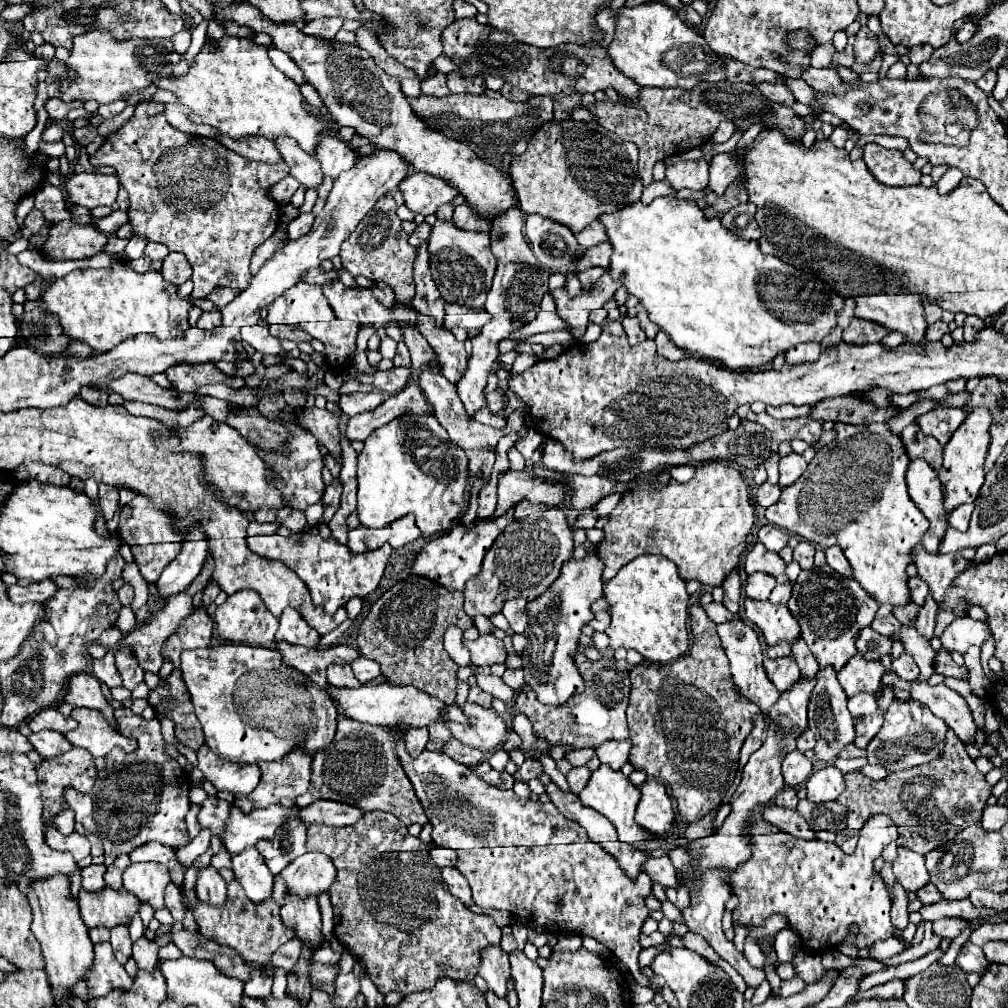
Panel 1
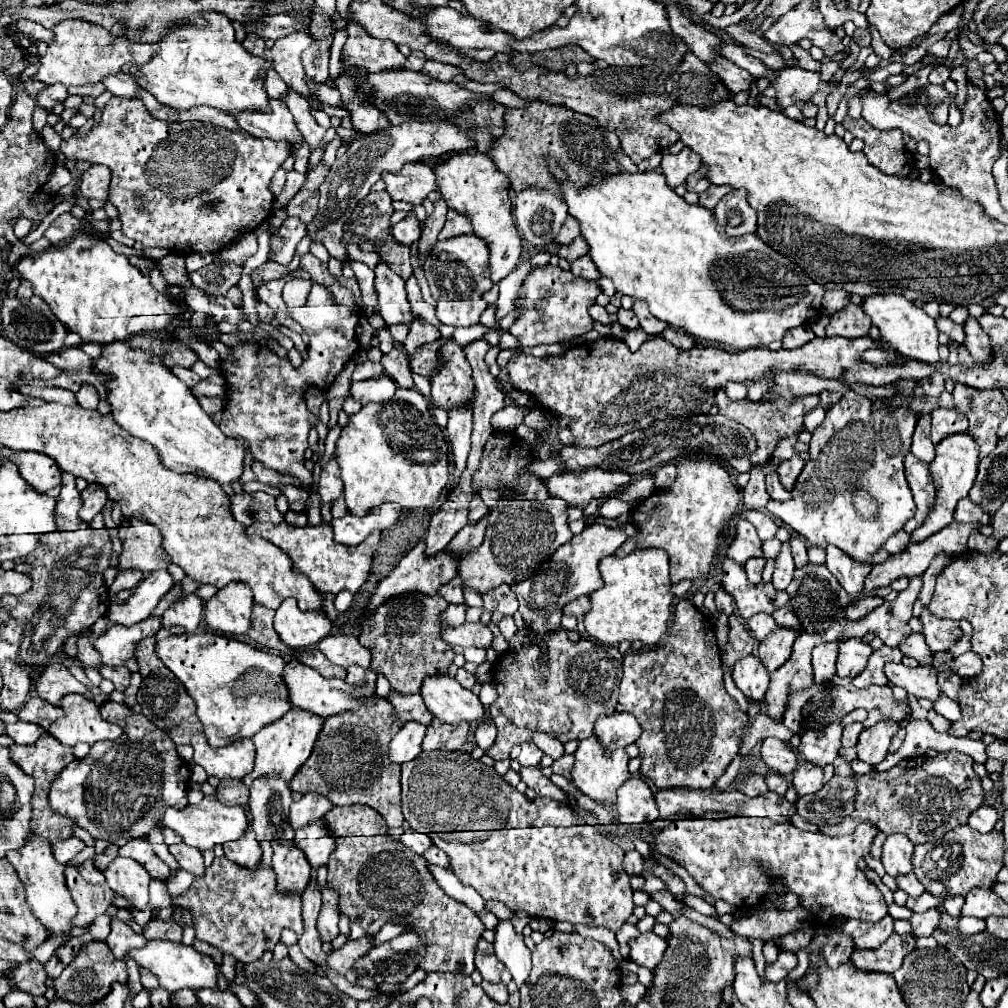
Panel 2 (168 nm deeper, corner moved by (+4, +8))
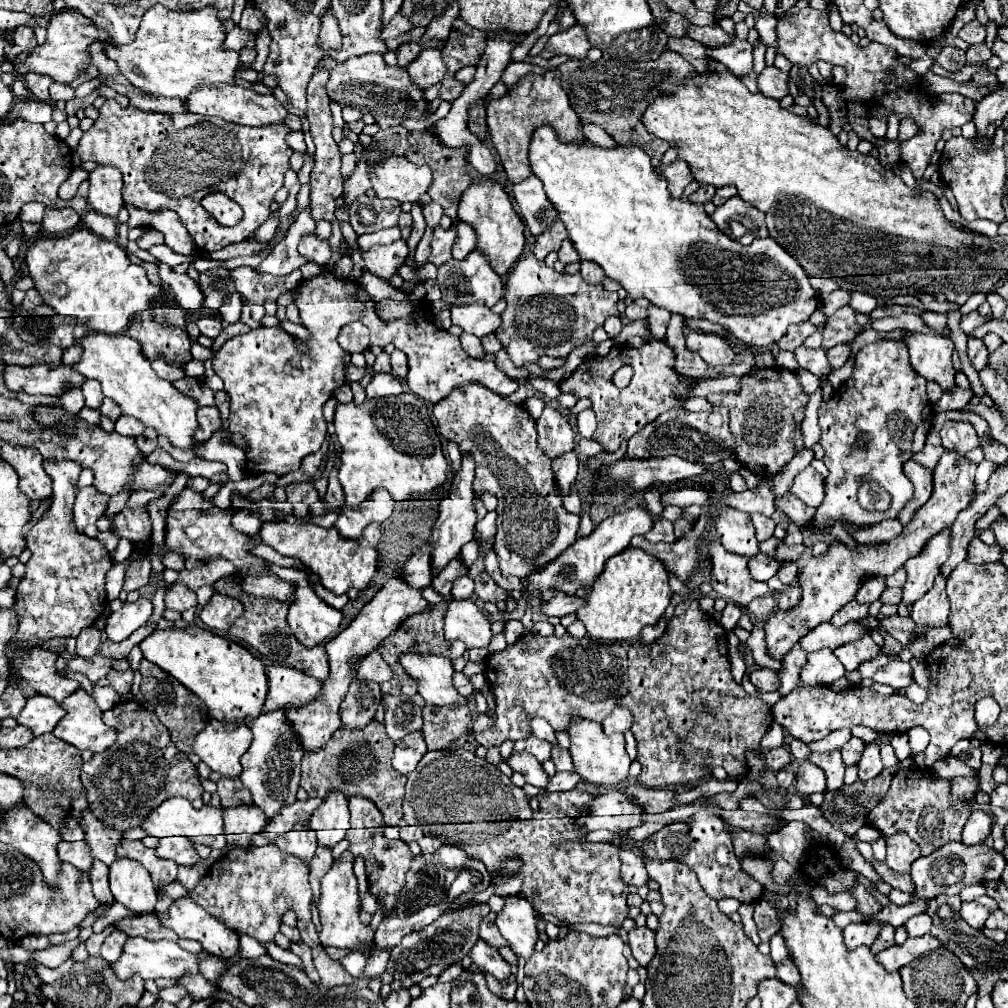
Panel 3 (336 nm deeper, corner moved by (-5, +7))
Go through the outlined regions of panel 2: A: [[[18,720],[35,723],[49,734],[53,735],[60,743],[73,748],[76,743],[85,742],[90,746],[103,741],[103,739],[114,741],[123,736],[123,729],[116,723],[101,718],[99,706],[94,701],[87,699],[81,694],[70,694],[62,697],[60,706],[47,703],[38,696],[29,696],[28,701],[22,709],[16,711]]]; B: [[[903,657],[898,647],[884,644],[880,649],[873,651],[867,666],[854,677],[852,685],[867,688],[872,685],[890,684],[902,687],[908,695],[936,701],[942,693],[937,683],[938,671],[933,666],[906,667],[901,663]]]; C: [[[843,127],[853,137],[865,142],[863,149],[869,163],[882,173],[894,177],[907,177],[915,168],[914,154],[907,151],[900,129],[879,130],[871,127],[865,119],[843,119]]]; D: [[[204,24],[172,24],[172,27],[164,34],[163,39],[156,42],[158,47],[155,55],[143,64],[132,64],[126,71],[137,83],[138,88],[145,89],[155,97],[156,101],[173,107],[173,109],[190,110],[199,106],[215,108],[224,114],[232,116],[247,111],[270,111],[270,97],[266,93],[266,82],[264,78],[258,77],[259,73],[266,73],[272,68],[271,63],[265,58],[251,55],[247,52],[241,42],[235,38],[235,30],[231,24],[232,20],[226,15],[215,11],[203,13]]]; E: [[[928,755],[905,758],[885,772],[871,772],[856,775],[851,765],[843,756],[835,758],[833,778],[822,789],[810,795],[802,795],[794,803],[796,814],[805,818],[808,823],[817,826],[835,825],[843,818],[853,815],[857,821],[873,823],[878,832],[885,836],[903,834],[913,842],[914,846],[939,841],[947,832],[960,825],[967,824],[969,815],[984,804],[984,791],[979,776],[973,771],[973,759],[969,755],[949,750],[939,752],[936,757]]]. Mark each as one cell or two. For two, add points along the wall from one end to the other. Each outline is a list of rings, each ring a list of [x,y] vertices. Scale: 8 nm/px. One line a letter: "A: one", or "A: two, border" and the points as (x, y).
A: two, border (60, 706), (63, 715), (45, 729)
B: two, border (900, 662), (888, 661), (883, 666), (883, 672), (888, 683)
C: one
D: one
E: two, border (856, 775), (854, 803), (850, 813)

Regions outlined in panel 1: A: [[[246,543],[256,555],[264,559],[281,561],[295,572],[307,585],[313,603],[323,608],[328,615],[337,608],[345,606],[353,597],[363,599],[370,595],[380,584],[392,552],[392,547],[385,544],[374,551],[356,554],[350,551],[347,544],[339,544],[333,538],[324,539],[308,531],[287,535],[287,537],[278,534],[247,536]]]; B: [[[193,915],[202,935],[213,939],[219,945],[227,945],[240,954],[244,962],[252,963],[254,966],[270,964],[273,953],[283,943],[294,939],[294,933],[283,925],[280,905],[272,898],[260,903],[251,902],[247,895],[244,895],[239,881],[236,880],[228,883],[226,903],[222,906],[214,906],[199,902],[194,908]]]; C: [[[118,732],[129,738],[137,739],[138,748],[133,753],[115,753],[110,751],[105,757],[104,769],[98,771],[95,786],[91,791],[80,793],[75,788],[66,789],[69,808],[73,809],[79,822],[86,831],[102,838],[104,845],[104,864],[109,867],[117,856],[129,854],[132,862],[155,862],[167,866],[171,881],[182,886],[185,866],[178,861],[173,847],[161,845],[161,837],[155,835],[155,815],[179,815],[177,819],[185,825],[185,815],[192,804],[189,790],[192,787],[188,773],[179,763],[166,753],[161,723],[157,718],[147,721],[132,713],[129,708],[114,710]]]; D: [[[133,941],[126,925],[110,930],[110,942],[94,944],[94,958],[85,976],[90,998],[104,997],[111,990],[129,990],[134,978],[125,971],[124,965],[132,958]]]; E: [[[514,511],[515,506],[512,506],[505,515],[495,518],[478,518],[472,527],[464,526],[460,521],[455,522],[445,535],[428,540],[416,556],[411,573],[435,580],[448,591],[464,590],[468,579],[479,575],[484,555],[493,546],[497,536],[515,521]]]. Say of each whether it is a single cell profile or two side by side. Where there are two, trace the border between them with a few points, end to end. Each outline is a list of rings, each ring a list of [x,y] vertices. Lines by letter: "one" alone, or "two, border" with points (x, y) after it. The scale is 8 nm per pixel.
A: one
B: one
C: two, border (156, 842), (145, 842), (127, 853)
D: two, border (110, 941), (114, 956), (123, 966)
E: one

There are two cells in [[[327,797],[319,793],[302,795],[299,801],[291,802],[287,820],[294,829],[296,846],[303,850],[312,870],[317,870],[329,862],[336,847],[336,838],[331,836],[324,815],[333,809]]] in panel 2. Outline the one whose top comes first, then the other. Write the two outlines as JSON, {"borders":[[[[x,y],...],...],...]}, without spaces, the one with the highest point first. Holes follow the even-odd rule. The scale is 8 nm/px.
{"borders":[[[[314,792],[307,793],[302,795],[300,801],[291,802],[287,820],[292,829],[300,829],[307,826],[311,821],[323,819],[324,815],[331,811],[333,807],[334,805],[327,800],[327,797]]],[[[322,818],[294,830],[294,841],[296,846],[303,850],[312,870],[317,870],[322,865],[326,865],[336,847],[336,838],[331,836],[329,826]]]]}

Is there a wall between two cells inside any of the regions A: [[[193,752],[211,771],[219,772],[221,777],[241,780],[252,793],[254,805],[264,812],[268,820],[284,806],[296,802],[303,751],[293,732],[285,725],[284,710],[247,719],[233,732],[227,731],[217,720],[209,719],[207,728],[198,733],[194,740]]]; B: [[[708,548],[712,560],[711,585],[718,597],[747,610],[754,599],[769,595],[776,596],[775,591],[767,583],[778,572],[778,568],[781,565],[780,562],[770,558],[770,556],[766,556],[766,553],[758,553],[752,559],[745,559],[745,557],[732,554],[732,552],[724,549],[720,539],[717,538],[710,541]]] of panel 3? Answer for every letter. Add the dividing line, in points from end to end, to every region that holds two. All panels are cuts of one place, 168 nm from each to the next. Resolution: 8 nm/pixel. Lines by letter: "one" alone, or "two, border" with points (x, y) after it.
A: two, border (246, 722), (252, 738), (240, 759), (242, 770), (239, 778)
B: two, border (749, 559), (747, 567), (751, 576), (758, 581), (766, 583)

